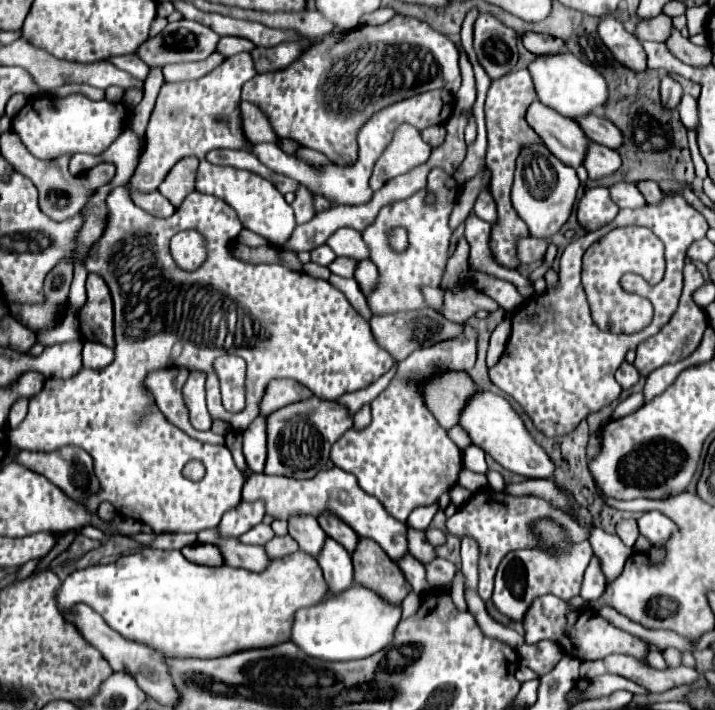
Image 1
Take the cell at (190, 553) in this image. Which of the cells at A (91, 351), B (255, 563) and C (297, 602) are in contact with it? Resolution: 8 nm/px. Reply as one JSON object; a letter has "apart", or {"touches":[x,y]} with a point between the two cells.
{"A":"apart","B":{"touches":[215,546]},"C":{"touches":[198,563]}}

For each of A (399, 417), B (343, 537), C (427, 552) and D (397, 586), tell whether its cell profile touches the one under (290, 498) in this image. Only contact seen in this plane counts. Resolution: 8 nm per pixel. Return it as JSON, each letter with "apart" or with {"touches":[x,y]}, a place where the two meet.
{"A":{"touches":[370,494]},"B":{"touches":[342,519]},"C":{"touches":[406,539]},"D":{"touches":[379,546]}}

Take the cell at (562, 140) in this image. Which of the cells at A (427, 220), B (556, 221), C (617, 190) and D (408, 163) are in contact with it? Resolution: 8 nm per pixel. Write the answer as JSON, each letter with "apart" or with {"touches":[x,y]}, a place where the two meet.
{"A":"apart","B":{"touches":[557,157]},"C":"apart","D":"apart"}

